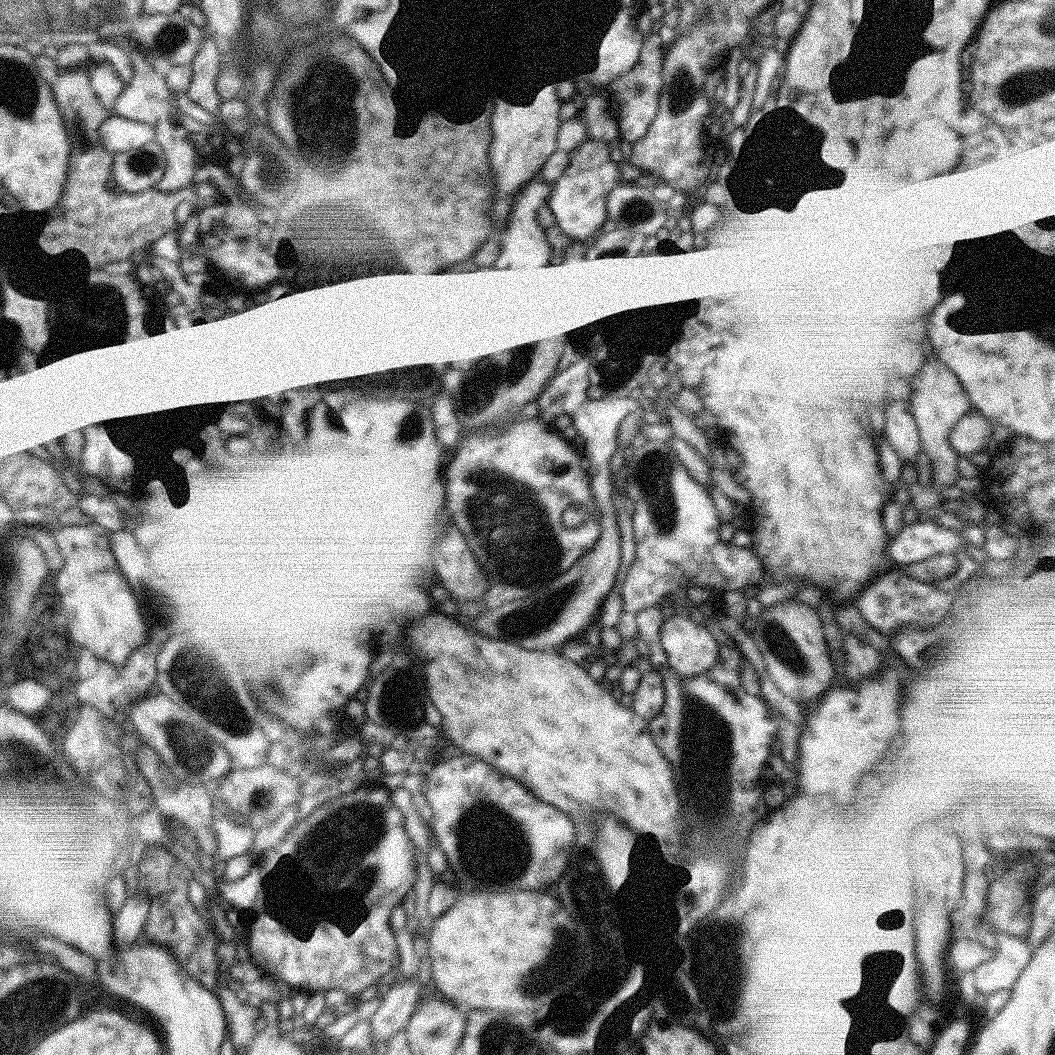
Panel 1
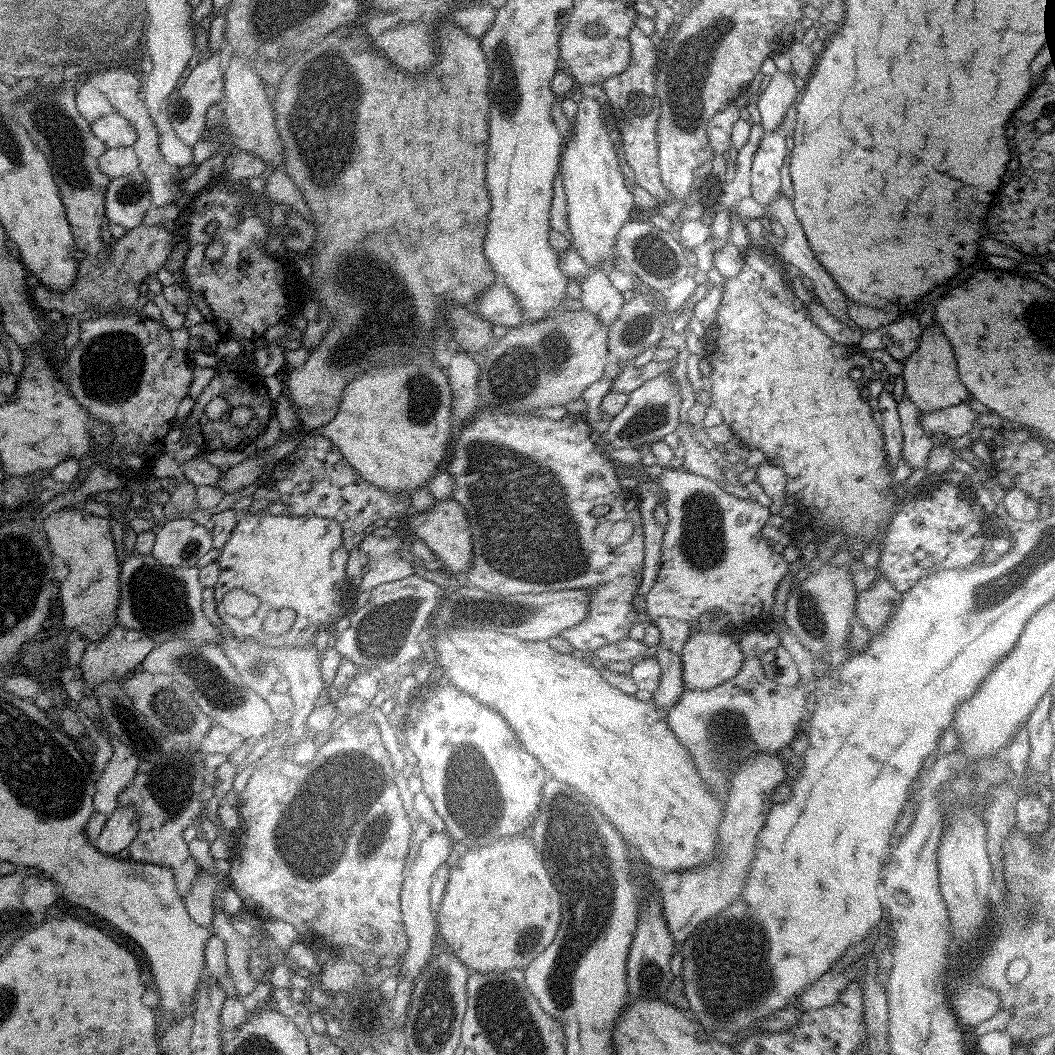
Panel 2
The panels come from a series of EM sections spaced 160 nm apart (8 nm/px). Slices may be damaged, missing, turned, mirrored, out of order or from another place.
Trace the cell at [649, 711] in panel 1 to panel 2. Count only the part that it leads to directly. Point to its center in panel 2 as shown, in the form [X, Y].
[671, 685]

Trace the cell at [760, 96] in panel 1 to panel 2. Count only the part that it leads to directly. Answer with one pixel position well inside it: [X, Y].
[781, 92]

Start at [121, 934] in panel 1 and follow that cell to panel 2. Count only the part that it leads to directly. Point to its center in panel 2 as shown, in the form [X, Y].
[121, 830]

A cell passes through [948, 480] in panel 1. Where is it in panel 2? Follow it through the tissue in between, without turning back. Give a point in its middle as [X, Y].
[932, 381]

